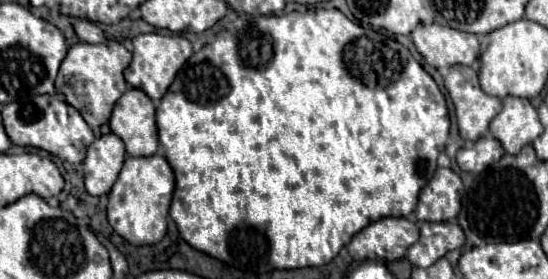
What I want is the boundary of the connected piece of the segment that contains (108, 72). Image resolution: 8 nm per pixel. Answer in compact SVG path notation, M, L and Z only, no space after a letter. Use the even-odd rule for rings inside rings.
M105 41L101 45L75 43L67 51L67 57L59 67L59 75L55 81L57 93L61 93L63 99L83 115L89 127L101 127L109 121L115 101L127 91L123 69L129 65L129 61L131 53L117 41ZM75 83L81 83L79 91L75 91Z

